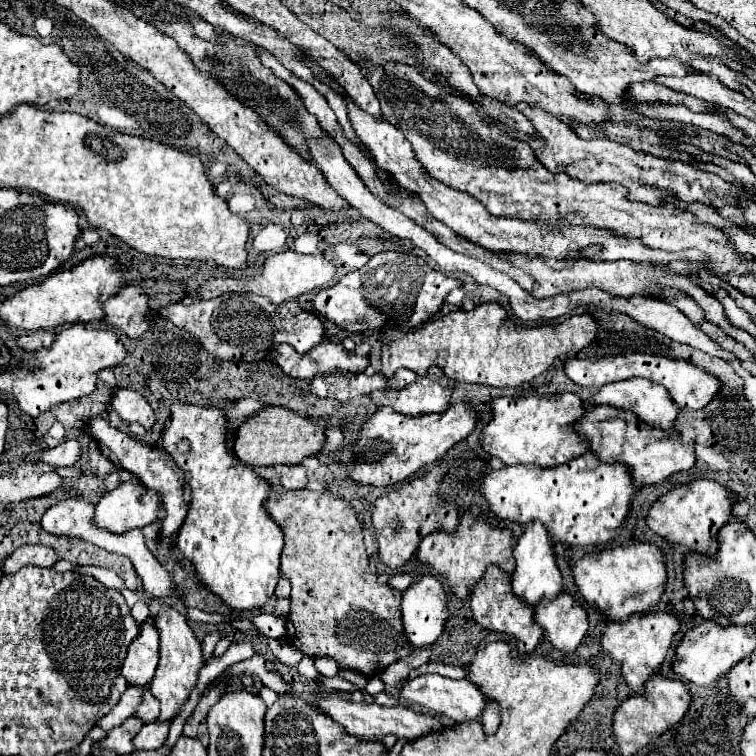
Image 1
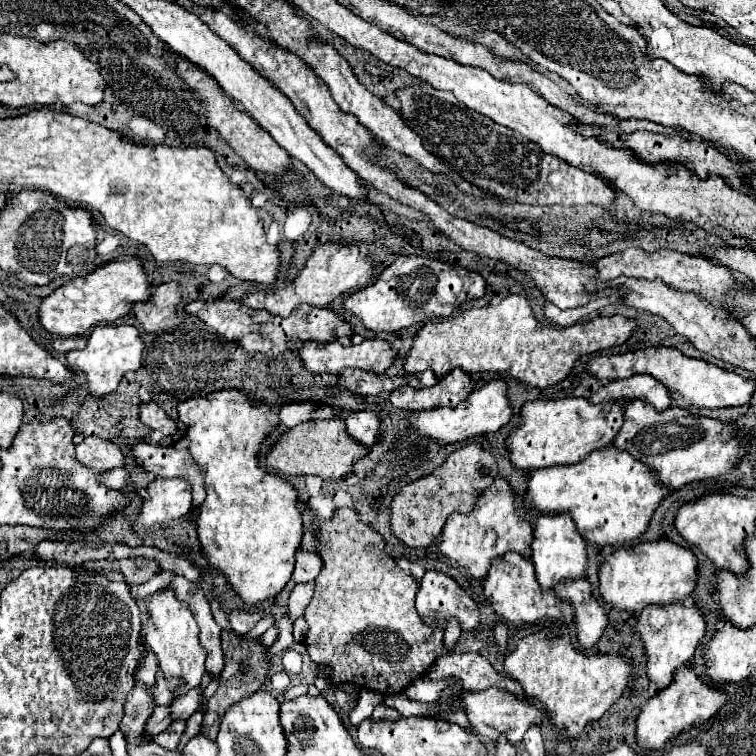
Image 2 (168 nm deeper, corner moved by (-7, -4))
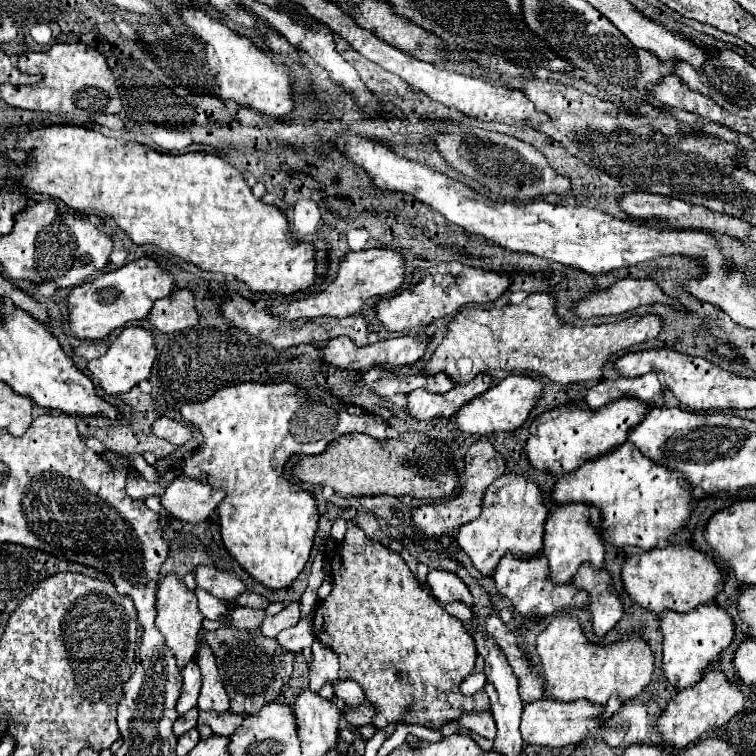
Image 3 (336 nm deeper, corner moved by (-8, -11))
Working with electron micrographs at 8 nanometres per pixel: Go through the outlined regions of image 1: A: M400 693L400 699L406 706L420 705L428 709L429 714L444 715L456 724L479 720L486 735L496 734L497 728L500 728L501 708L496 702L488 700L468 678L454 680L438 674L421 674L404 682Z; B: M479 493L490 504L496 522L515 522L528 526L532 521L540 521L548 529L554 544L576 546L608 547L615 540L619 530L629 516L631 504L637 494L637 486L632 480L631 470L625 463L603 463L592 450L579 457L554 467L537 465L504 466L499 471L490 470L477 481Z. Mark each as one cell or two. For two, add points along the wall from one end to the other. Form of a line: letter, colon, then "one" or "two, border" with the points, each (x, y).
A: one
B: one

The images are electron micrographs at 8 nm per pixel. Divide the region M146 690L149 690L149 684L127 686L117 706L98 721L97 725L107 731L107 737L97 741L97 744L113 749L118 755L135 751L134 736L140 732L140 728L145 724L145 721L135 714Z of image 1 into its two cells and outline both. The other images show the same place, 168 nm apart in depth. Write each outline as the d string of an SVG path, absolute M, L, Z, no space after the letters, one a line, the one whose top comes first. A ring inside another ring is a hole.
M149 684L138 686L128 685L117 706L113 707L105 717L102 717L97 725L106 731L110 731L114 727L122 725L129 717L135 716L137 706L141 703L141 698L143 698L146 690L149 690Z
M138 716L129 717L119 727L114 727L114 729L107 731L107 737L96 743L113 749L118 755L132 753L132 751L135 751L135 746L133 745L134 736L140 732L140 728L144 724L145 721Z

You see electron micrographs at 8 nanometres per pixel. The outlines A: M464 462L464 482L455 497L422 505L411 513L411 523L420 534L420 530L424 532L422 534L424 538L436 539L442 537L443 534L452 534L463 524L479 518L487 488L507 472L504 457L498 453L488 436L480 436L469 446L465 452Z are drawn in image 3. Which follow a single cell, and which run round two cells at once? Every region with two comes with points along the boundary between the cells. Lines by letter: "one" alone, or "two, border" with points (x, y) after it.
A: one

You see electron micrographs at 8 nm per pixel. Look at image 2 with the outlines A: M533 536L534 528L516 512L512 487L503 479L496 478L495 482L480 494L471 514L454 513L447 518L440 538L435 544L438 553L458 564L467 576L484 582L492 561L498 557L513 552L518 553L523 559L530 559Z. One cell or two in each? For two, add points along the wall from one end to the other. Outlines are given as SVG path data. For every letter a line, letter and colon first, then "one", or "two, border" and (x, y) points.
A: one

